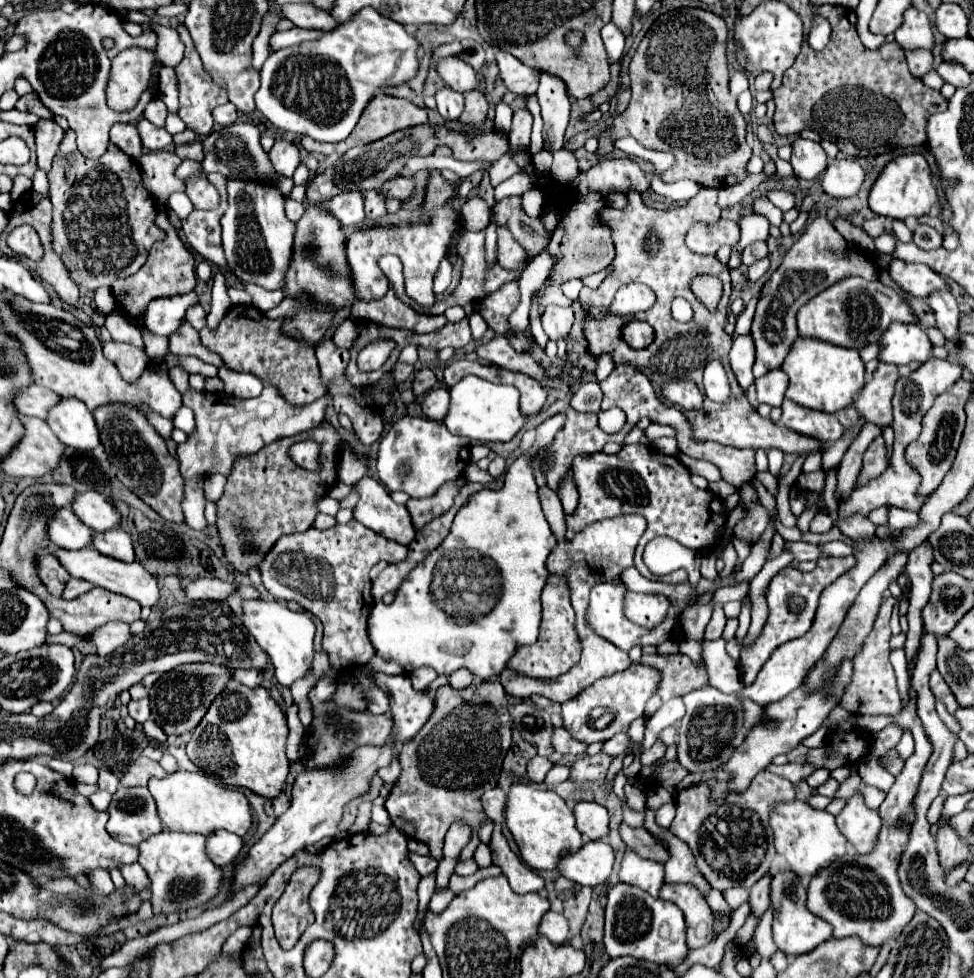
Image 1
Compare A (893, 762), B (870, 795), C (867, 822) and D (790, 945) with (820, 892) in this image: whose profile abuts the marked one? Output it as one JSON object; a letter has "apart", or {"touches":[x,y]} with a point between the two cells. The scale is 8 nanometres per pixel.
{"A":{"touches":[901,769]},"B":{"touches":[882,802]},"C":{"touches":[876,840]},"D":{"touches":[817,915]}}

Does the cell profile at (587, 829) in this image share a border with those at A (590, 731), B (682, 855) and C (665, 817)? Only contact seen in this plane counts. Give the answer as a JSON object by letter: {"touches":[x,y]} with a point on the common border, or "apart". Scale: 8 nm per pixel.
{"A":"apart","B":"apart","C":"apart"}

